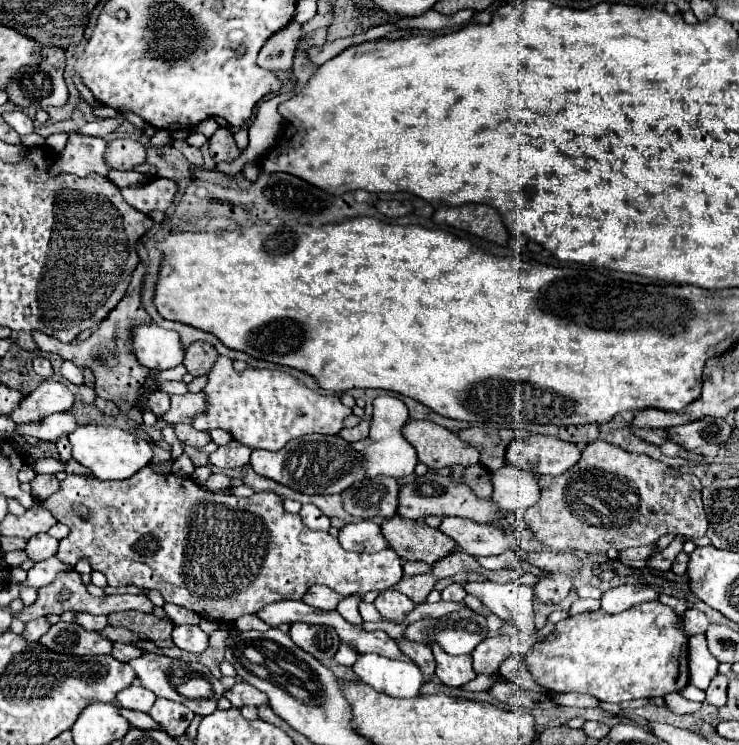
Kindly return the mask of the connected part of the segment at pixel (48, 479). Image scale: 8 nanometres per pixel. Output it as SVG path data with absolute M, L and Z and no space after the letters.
M36 475L30 485L32 485L32 495L36 501L46 499L48 495L60 489L60 481L56 479L56 475Z

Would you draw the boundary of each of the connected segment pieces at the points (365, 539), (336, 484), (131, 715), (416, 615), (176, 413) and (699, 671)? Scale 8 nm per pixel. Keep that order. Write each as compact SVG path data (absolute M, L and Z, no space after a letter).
M360 521L354 525L344 525L338 533L338 541L346 551L364 551L378 553L388 547L380 525L374 521Z
M382 395L374 401L372 427L366 439L358 443L346 443L338 435L304 435L288 441L280 451L254 449L250 465L258 475L306 495L342 493L346 487L350 487L350 483L376 475L390 475L398 479L414 473L414 467L418 463L416 449L402 435L402 427L408 419L408 409L398 397Z
M120 707L120 715L132 725L132 727L136 727L136 729L154 729L154 727L158 727L156 723L154 723L154 719L150 719L150 715L148 713L140 713L140 711L130 711L130 709L124 709L124 707Z
M438 601L438 603L422 603L416 605L410 615L406 615L406 623L414 623L420 619L440 619L448 613L460 611L462 607L466 607L464 603L446 603L446 601Z
M184 393L184 395L172 395L172 405L168 413L164 413L164 421L170 425L176 423L192 423L194 415L198 411L206 409L204 393Z
M704 633L688 637L688 679L690 679L688 683L704 691L710 679L716 675L716 671L718 661L708 651Z

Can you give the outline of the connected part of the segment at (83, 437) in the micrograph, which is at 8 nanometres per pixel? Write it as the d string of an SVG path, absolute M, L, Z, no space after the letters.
M82 425L76 427L68 435L70 445L72 445L72 457L88 467L94 477L106 479L106 481L116 481L116 479L128 479L142 467L146 467L152 459L152 445L146 439L134 437L128 431L122 431L112 425Z

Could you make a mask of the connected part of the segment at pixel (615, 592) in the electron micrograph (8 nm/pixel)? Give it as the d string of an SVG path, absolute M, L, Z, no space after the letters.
M622 585L616 589L610 589L602 595L602 609L610 615L626 611L638 603L644 601L656 601L658 599L658 591L654 587L648 585Z

